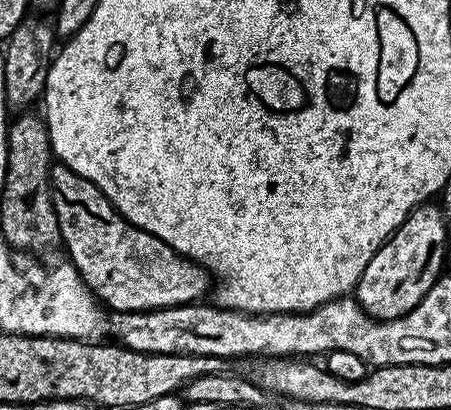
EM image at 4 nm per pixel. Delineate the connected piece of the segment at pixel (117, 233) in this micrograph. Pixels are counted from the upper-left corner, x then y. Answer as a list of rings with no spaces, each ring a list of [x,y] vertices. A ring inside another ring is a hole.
[[[53,165],[52,199],[62,246],[68,249],[67,257],[109,311],[186,306],[199,303],[207,290],[209,293],[210,275],[204,267],[183,258],[170,244],[158,240],[158,236],[150,236],[150,232],[126,221],[86,176],[78,176],[78,172],[65,166]]]

